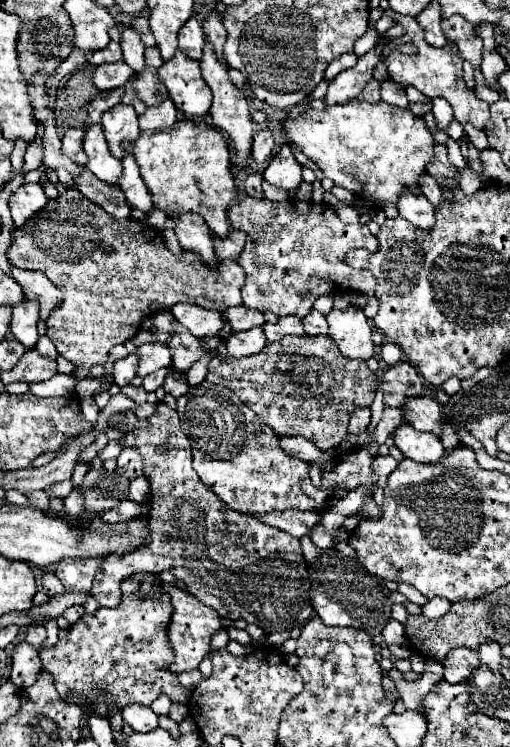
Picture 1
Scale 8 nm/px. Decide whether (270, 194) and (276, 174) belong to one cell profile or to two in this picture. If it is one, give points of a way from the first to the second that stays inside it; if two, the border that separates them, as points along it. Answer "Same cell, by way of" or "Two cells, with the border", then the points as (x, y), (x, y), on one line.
Two cells, with the border (264, 180), (267, 180), (267, 182), (270, 182), (273, 186), (276, 186), (277, 188), (284, 188), (285, 190), (288, 190), (291, 194)

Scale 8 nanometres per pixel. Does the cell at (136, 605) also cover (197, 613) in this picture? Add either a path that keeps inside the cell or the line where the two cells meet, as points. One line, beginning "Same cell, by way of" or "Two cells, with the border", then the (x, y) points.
Two cells, with the border (160, 585), (169, 594), (174, 608), (174, 614), (169, 624), (168, 637), (175, 653), (174, 662), (170, 669), (178, 675)

